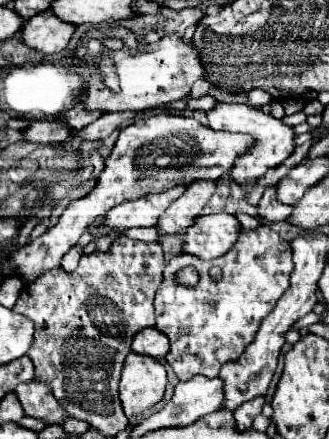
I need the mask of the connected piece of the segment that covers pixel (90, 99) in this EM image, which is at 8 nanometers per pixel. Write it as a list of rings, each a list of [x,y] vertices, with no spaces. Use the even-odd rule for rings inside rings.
[[[167,35],[157,41],[157,49],[149,49],[137,55],[129,55],[115,64],[120,79],[119,93],[109,91],[95,69],[91,69],[91,77],[87,81],[87,93],[83,97],[85,111],[99,113],[119,113],[119,111],[145,111],[155,109],[163,103],[173,103],[177,99],[185,99],[191,93],[191,87],[197,79],[203,79],[203,69],[197,57],[197,51],[183,43],[177,35]]]

